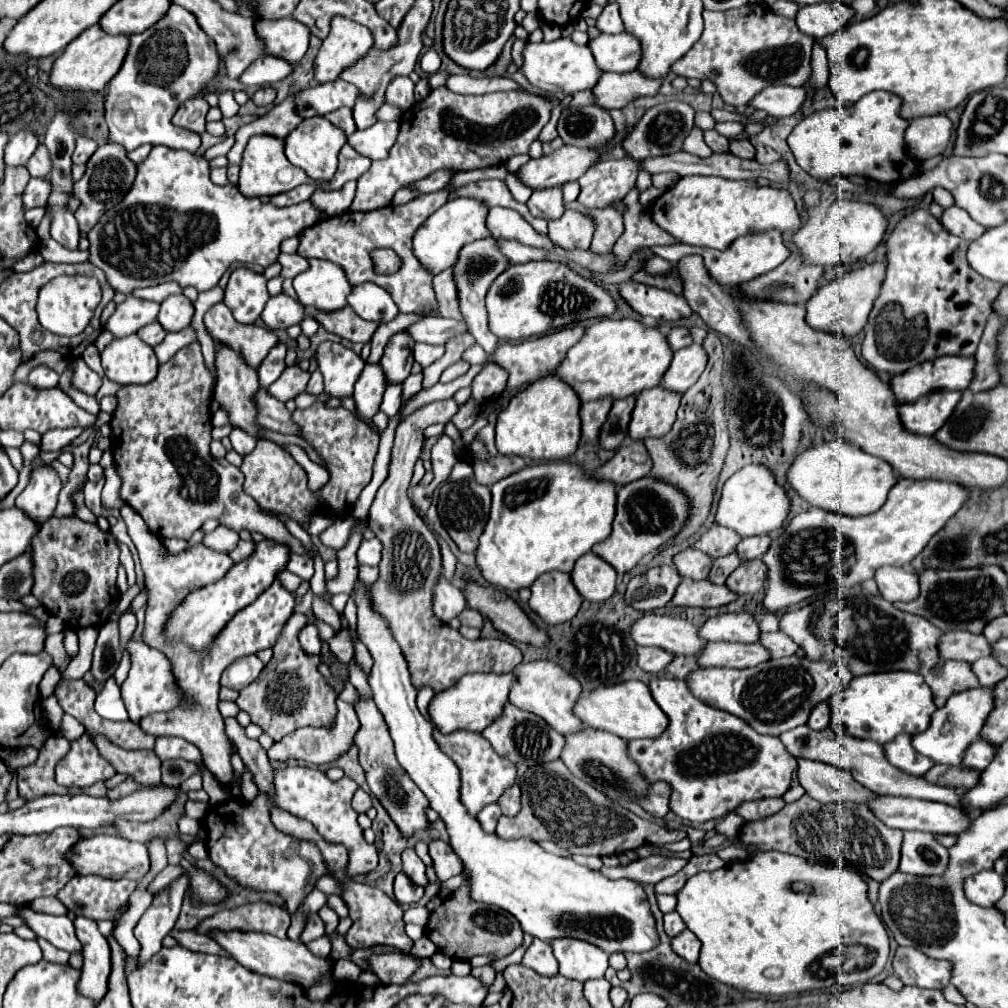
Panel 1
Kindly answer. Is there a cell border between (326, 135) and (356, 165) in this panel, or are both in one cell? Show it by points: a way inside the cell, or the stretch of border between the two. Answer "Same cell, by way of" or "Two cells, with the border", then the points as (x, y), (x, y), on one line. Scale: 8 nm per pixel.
Two cells, with the border (329, 181), (334, 177), (334, 174), (337, 172), (337, 155), (340, 153), (342, 146), (344, 146), (344, 144), (347, 143)

